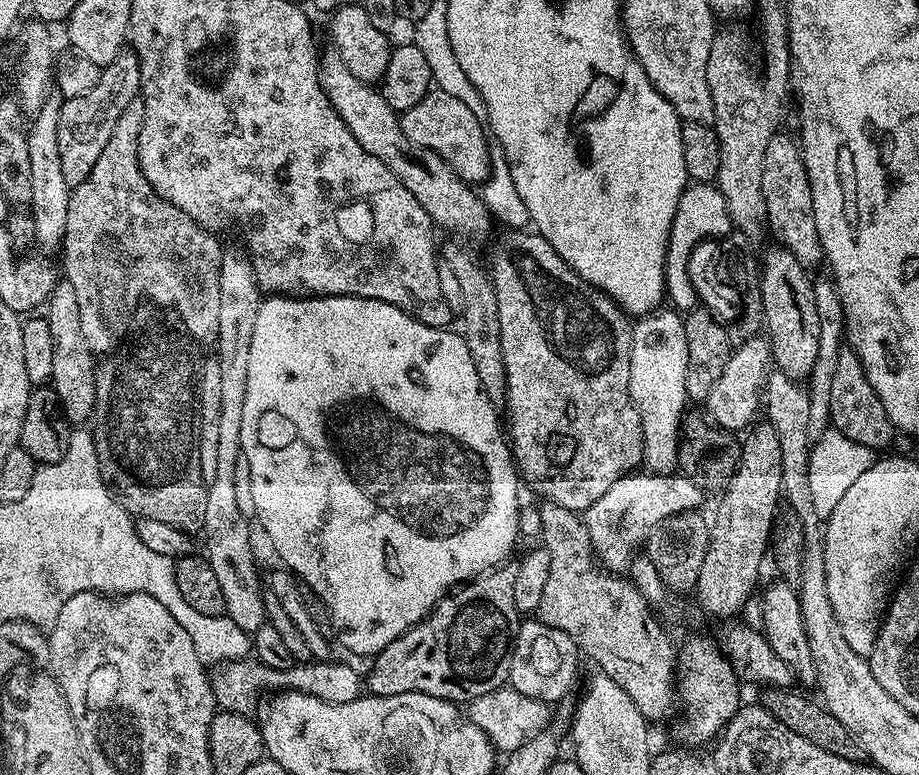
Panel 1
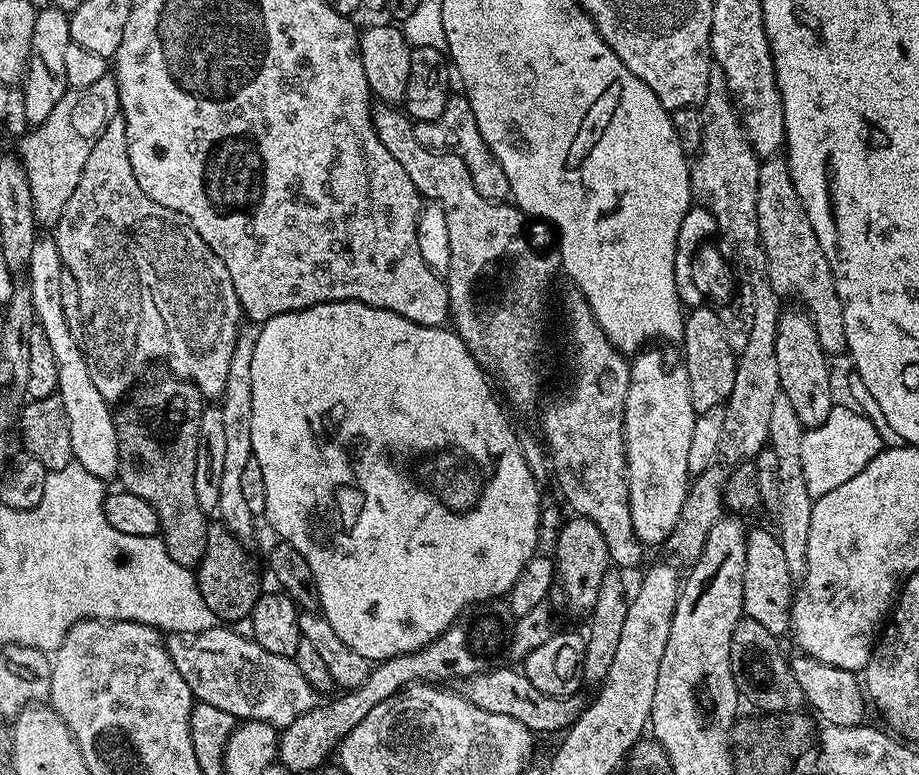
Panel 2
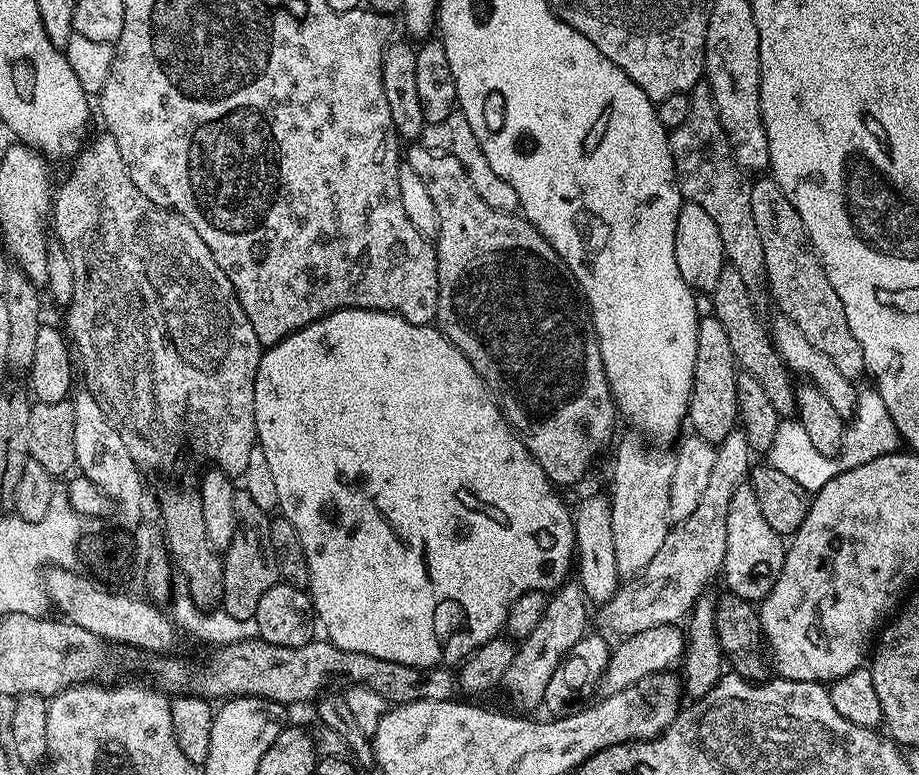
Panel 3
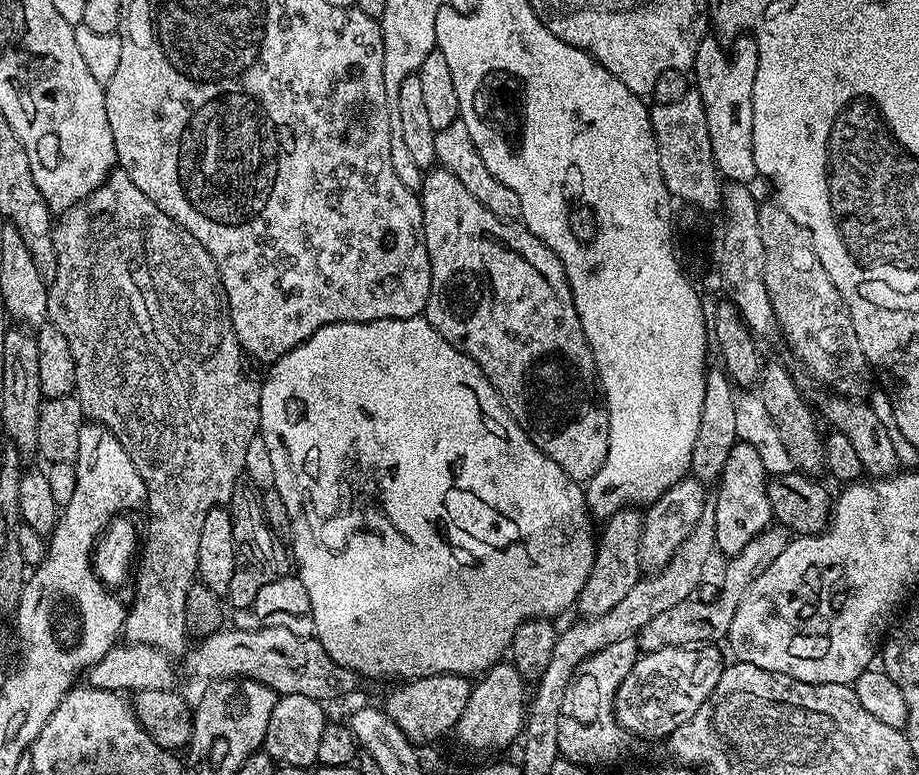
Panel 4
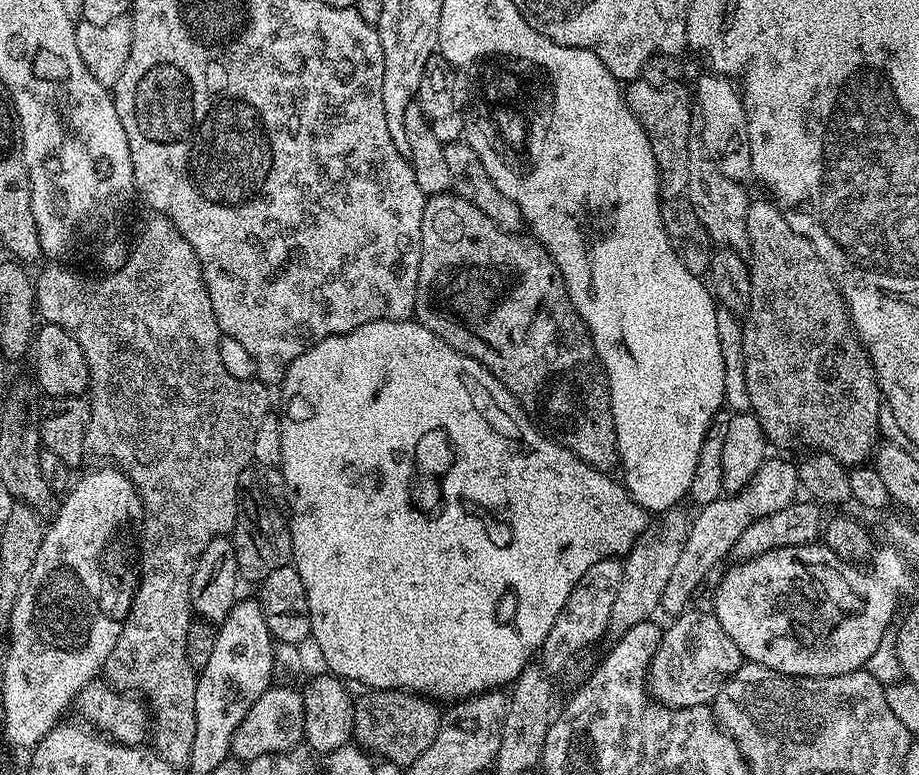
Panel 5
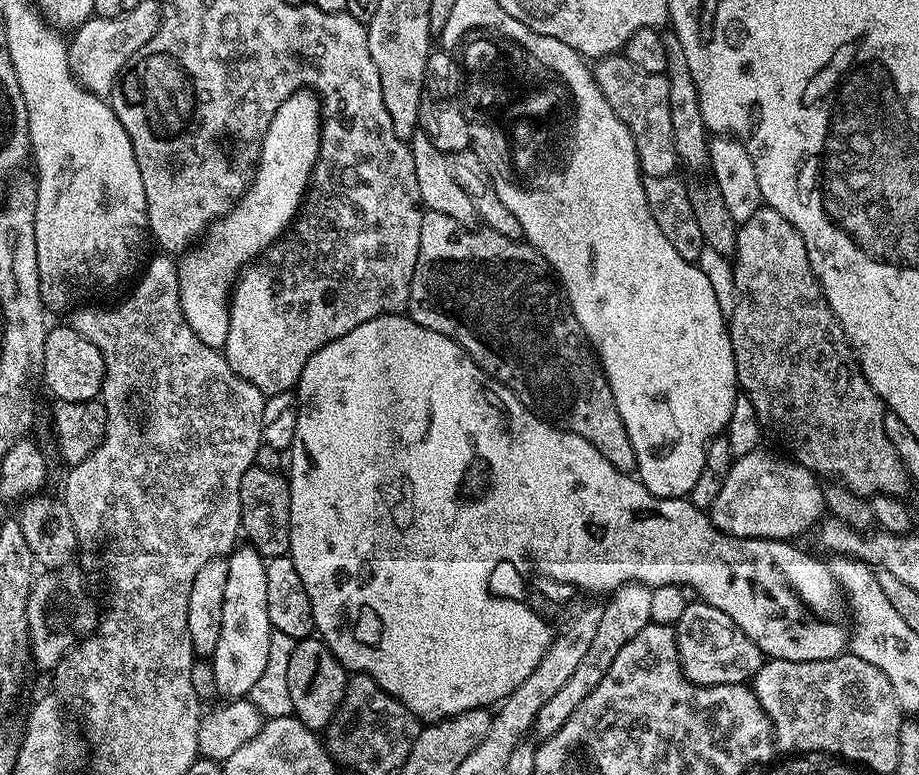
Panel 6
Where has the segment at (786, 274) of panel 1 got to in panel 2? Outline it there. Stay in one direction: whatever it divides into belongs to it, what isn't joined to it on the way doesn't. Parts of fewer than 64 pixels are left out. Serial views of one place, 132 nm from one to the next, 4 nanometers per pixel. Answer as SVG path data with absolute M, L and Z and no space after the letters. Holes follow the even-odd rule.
M781 311L778 322L778 334L774 342L774 354L778 354L778 378L780 391L790 398L794 410L798 413L798 422L802 422L805 430L822 426L826 418L830 418L830 410L834 406L832 400L832 372L828 369L829 353L818 342L818 330L814 330L812 320L807 312Z

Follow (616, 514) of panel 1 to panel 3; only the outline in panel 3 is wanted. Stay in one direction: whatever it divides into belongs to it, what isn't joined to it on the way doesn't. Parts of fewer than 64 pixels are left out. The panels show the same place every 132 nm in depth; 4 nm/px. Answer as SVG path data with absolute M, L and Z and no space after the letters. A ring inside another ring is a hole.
M565 582L548 596L542 622L538 622L534 634L519 641L514 662L510 662L510 668L504 675L503 687L508 687L518 707L539 709L543 705L546 686L554 670L558 670L569 650L589 631L587 607L584 589L576 582Z

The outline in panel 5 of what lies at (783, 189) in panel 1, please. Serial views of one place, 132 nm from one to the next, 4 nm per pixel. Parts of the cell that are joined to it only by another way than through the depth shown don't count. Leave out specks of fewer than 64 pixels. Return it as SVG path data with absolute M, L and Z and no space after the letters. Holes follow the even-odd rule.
M753 199L748 206L746 214L746 230L748 231L748 251L750 257L750 275L752 277L752 289L750 290L750 310L747 316L743 317L744 337L742 338L742 350L744 351L744 373L746 374L746 390L748 391L748 408L758 418L758 422L764 431L764 437L769 445L780 448L788 448L791 444L805 444L805 449L814 452L825 452L838 462L846 466L860 466L871 457L876 451L879 430L879 406L882 401L880 394L880 384L876 381L876 371L872 369L872 363L868 357L868 352L864 345L860 343L860 337L856 334L856 329L852 327L852 315L848 312L848 304L844 301L844 296L840 293L840 287L836 285L836 280L826 270L822 258L814 250L814 246L790 222L786 222L784 213L776 207L771 199Z

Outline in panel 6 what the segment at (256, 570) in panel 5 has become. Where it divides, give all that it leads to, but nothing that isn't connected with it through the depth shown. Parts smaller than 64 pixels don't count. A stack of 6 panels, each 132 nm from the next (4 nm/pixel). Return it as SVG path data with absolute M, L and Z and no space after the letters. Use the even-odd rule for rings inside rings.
M253 466L242 474L240 491L240 526L243 539L264 557L265 561L288 555L290 546L290 490L292 485L287 475L279 471L264 470Z

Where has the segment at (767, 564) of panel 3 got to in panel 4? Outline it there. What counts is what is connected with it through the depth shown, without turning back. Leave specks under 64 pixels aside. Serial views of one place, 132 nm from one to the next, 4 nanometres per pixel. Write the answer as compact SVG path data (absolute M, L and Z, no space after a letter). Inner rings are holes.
M738 442L730 450L730 455L726 458L726 466L722 466L722 474L714 488L716 491L714 493L716 501L714 534L716 535L717 549L721 553L724 551L725 557L731 558L734 554L738 554L738 550L742 550L742 546L746 546L746 542L750 542L750 538L754 538L763 528L773 523L774 517L770 510L770 498L768 497L769 479L766 466L762 466L762 457L759 456L758 450L754 450L754 446Z

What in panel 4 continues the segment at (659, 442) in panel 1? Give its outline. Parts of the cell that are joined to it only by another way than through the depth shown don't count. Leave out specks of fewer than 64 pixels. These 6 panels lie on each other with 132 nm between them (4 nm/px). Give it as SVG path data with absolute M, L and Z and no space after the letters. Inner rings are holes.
M635 507L621 508L619 512L603 521L601 528L604 529L599 529L596 542L594 566L586 578L586 586L582 586L574 605L575 611L580 611L581 617L606 614L606 610L618 606L618 602L622 602L622 598L626 598L626 593L634 590L636 583L641 580L642 569L638 550L643 525L641 513Z

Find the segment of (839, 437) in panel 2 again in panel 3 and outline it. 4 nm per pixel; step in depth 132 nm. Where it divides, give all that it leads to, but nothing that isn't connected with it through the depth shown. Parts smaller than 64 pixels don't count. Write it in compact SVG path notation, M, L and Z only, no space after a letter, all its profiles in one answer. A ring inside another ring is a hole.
M868 386L865 392L863 389L856 397L856 409L852 411L844 429L839 456L821 454L811 444L806 430L802 430L799 419L784 418L781 419L774 434L774 442L768 447L766 460L774 466L774 470L782 470L782 474L794 478L794 482L798 482L802 490L815 494L822 490L822 486L826 486L826 482L830 482L830 478L834 478L843 469L862 466L874 458L897 451L901 444L900 431L898 426L894 426L894 418L890 418L890 410L886 410L886 402L882 402L875 387Z

